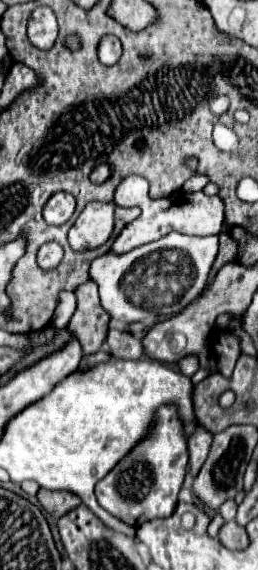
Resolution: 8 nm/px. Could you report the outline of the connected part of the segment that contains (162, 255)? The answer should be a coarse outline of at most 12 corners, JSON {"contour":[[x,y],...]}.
{"contour":[[168,233],[92,261],[100,303],[122,323],[178,315],[218,237]]}

